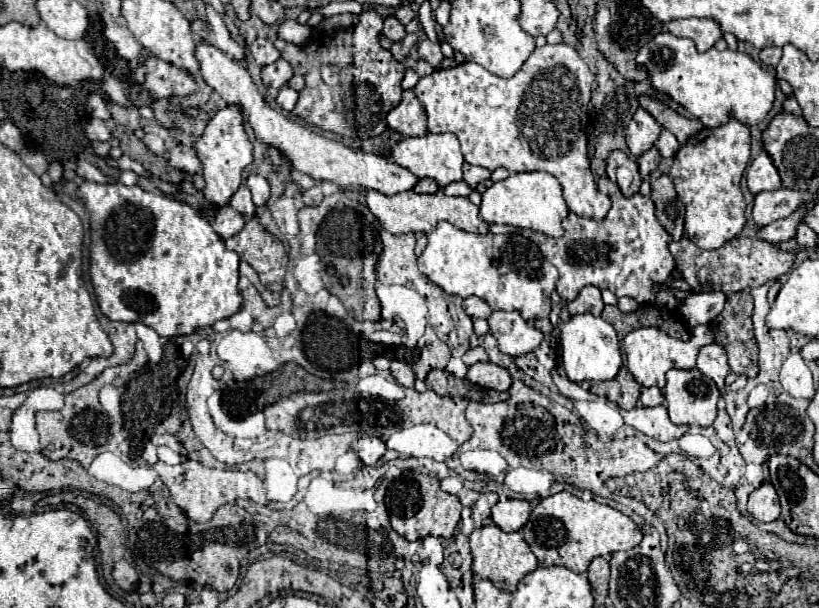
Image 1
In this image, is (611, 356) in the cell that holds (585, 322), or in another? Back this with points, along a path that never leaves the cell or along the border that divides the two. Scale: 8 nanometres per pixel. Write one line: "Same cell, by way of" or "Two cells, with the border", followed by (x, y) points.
Same cell, by way of (595, 340)

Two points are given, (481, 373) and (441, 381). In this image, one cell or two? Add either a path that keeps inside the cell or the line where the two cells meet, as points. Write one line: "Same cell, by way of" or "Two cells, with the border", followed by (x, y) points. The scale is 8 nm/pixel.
Two cells, with the border (466, 378), (471, 383), (474, 383), (475, 385), (478, 385), (479, 387), (485, 389), (494, 389), (495, 391), (500, 392), (508, 391)

